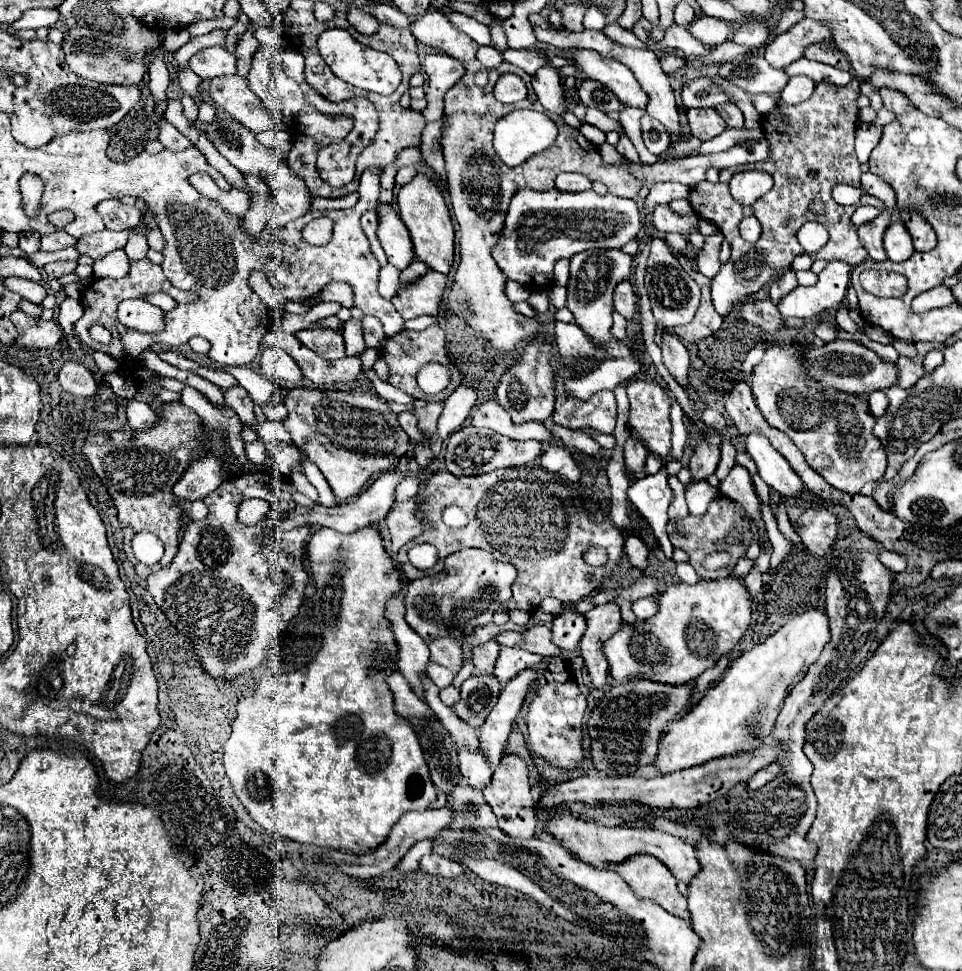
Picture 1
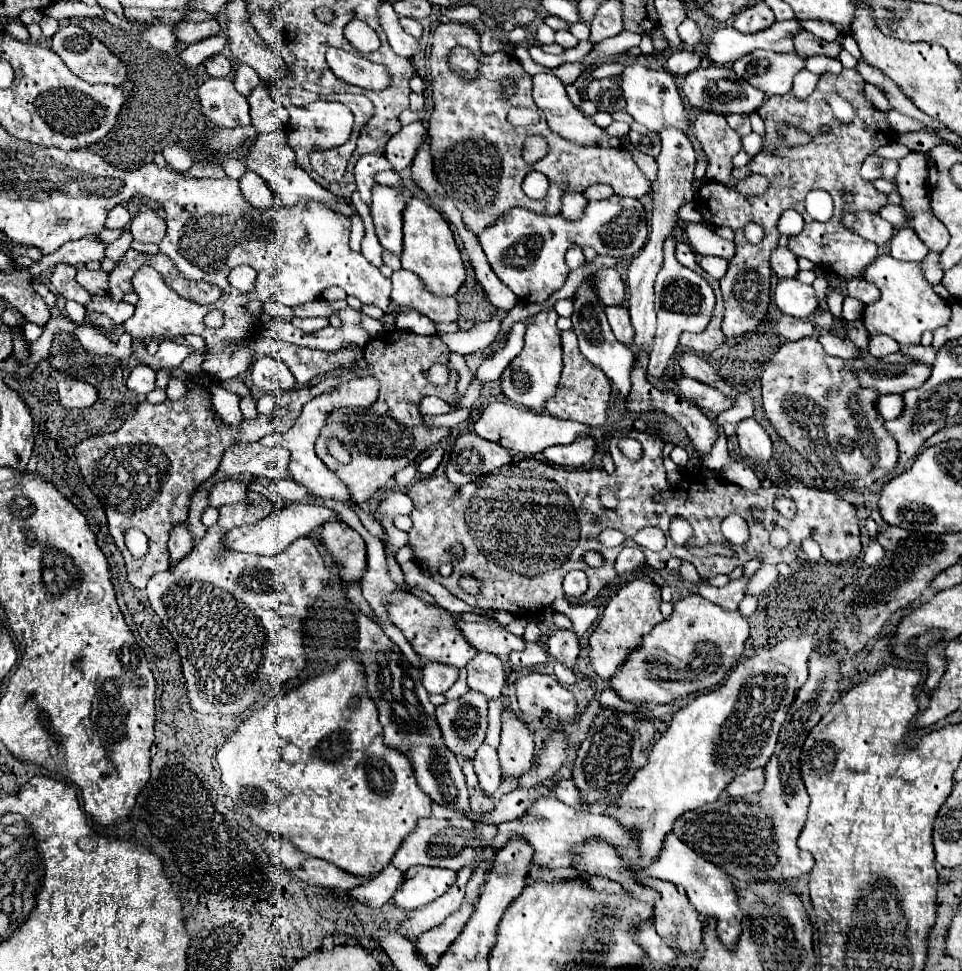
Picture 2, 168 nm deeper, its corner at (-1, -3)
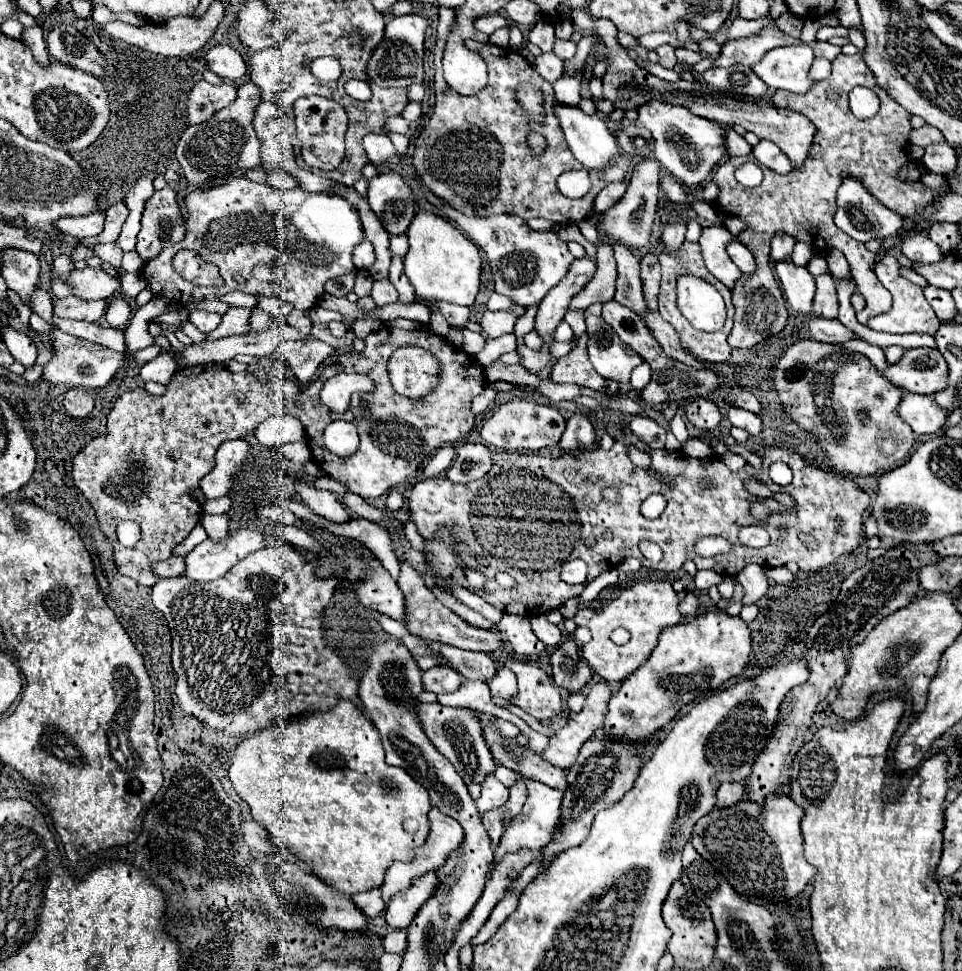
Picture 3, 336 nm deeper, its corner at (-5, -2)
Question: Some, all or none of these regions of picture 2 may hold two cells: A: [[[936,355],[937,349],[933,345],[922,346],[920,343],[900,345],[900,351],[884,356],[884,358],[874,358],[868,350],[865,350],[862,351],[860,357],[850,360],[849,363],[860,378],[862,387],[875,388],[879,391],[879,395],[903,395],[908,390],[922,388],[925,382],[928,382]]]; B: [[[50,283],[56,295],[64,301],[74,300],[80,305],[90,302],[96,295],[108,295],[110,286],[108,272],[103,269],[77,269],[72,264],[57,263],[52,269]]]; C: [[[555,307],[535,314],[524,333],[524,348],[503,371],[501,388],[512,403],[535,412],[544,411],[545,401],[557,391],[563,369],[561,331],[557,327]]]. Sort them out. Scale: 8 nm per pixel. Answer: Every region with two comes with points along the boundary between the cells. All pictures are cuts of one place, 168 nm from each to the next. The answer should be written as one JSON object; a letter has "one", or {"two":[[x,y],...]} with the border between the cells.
{"A":{"two":[[900,352],[916,358],[931,365]]},"B":{"two":[[77,269],[75,279],[92,296]]},"C":"one"}

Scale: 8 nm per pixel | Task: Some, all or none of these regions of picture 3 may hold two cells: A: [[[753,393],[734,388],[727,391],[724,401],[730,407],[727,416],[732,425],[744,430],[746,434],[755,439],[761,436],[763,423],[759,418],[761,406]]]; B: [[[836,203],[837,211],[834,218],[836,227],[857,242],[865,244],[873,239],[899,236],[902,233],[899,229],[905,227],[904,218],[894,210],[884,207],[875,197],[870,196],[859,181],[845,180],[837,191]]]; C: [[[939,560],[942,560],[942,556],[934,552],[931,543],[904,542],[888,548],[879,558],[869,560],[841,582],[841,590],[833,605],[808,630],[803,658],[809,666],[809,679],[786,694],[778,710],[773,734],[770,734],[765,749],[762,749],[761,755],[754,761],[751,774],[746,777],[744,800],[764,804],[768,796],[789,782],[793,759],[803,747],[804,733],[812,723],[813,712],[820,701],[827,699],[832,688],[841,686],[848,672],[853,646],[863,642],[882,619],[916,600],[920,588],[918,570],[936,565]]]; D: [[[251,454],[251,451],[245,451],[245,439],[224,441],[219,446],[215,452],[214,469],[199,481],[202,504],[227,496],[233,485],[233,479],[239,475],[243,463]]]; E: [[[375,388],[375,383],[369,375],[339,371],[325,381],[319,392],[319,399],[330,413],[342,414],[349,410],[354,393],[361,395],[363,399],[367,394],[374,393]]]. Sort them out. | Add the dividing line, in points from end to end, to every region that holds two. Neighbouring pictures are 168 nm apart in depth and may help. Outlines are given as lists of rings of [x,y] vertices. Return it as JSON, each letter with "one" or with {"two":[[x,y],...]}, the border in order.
{"A":{"two":[[730,408],[733,405],[758,414]]},"B":"one","C":"one","D":"one","E":"one"}

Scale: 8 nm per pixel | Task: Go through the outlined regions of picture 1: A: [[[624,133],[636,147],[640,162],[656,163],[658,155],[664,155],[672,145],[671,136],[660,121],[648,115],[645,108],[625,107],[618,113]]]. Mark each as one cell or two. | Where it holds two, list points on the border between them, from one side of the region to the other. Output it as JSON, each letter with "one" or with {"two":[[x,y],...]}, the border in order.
{"A":{"two":[[646,114],[640,119],[642,141],[652,153],[657,155]]}}

